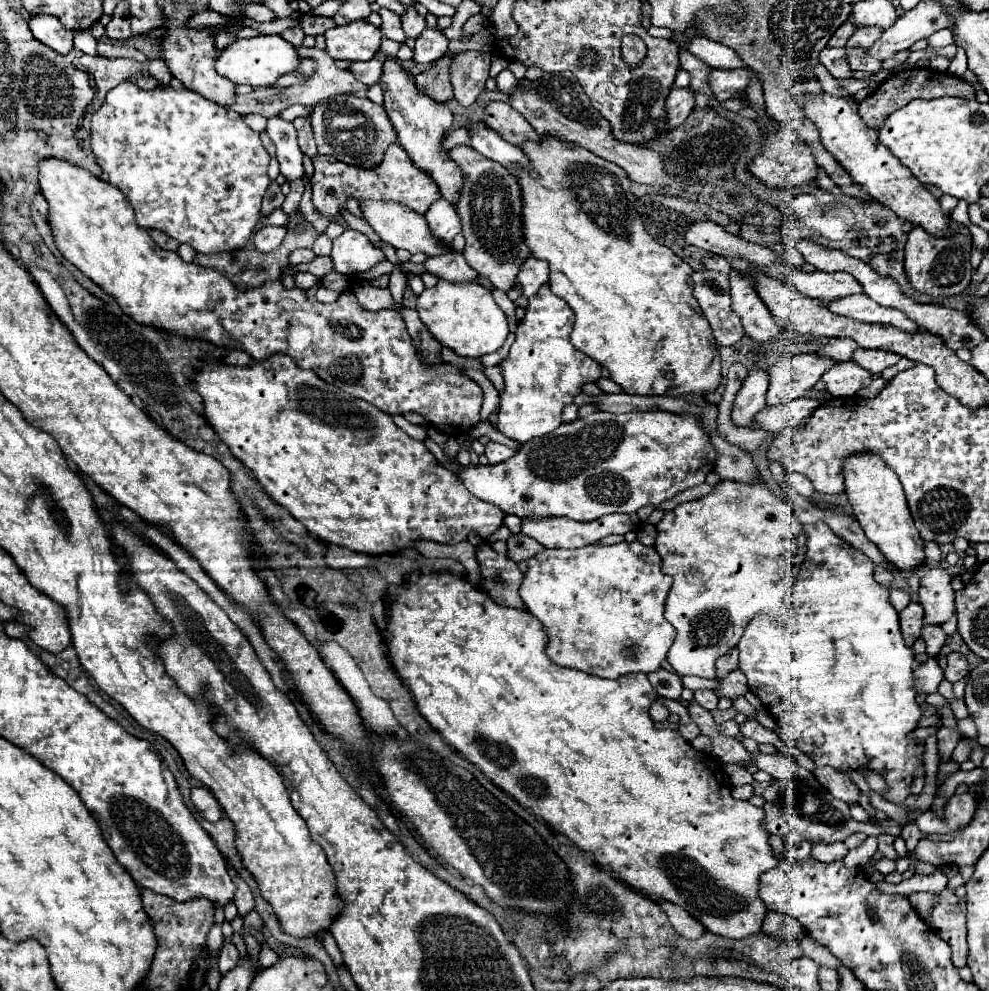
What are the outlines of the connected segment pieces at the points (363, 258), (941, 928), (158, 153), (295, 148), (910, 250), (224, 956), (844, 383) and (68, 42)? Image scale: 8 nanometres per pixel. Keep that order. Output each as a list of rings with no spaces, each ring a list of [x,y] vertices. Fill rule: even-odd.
[[[345,228],[345,232],[333,240],[331,258],[335,272],[369,272],[383,260],[383,252],[373,246],[363,232]]]
[[[943,890],[937,894],[937,904],[931,916],[931,928],[953,948],[953,964],[963,968],[967,962],[967,930],[965,930],[965,898]]]
[[[125,82],[125,96],[117,96],[117,92],[121,92],[119,86],[113,88],[107,94],[103,106],[91,118],[91,150],[93,150],[93,154],[95,154],[95,158],[97,158],[99,166],[101,166],[101,170],[107,174],[109,184],[117,186],[125,194],[127,202],[133,206],[137,226],[141,226],[145,230],[157,228],[157,230],[165,232],[167,236],[175,238],[177,242],[193,246],[201,254],[231,252],[231,250],[245,248],[245,244],[249,242],[249,238],[253,234],[255,224],[261,218],[261,200],[263,200],[263,194],[265,194],[265,190],[269,186],[269,184],[265,184],[265,176],[267,176],[267,166],[269,166],[271,156],[263,148],[259,132],[251,130],[243,122],[241,116],[229,114],[229,110],[225,110],[223,106],[219,106],[215,102],[209,102],[207,98],[203,98],[201,94],[197,94],[193,90],[173,90],[171,86],[167,86],[167,88],[153,88],[153,90],[141,90],[133,82]],[[117,100],[125,100],[125,112],[117,112]]]
[[[273,116],[267,120],[267,134],[273,140],[277,148],[277,160],[281,164],[281,174],[287,180],[297,180],[303,176],[303,152],[297,144],[297,130],[291,122],[281,120],[279,116]]]
[[[951,220],[949,228],[953,232],[947,232],[941,238],[935,238],[927,230],[913,226],[913,230],[907,236],[905,244],[905,272],[919,292],[927,292],[933,298],[941,296],[955,296],[961,294],[969,282],[971,282],[971,250],[973,250],[973,238],[967,226]]]
[[[225,940],[219,950],[219,972],[225,974],[229,968],[233,968],[233,964],[237,964],[237,960],[239,960],[239,950],[235,948],[233,942]]]
[[[849,360],[849,362],[835,364],[829,372],[821,376],[821,380],[825,382],[827,390],[835,398],[847,398],[847,396],[853,396],[857,390],[865,388],[873,378],[871,378],[871,372],[865,372],[865,368]]]
[[[37,14],[29,18],[29,28],[33,36],[53,48],[59,54],[67,54],[73,48],[73,36],[75,32],[69,30],[67,26],[57,20],[57,16],[47,16],[47,14]]]

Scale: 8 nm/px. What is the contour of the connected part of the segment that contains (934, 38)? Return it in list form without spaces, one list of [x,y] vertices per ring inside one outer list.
[[[949,28],[937,30],[935,34],[931,34],[931,36],[929,36],[929,46],[933,46],[933,48],[947,46],[947,44],[953,44],[953,34],[949,32]]]

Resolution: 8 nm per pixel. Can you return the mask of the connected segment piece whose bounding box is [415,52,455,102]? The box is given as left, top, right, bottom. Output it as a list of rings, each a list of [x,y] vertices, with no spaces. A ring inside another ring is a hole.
[[[451,52],[441,56],[439,60],[431,62],[431,68],[417,74],[415,82],[421,90],[425,90],[429,96],[433,96],[437,102],[447,102],[453,98],[453,88],[451,88],[451,72],[449,66],[453,62]]]

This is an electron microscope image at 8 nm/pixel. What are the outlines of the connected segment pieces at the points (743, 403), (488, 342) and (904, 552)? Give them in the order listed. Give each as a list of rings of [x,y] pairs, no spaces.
[[[761,366],[749,370],[739,392],[735,394],[731,420],[737,426],[747,426],[753,420],[753,416],[767,406],[765,402],[767,390],[769,390],[769,372]]]
[[[437,282],[433,288],[425,288],[417,300],[417,312],[429,332],[443,344],[453,348],[459,356],[481,358],[499,350],[509,334],[507,316],[495,304],[491,290],[477,282]]]
[[[855,452],[843,460],[843,478],[845,478],[845,494],[853,508],[853,514],[867,538],[883,552],[883,556],[897,570],[911,570],[925,560],[923,540],[913,524],[907,498],[899,476],[893,468],[889,468],[881,456],[873,452]]]

